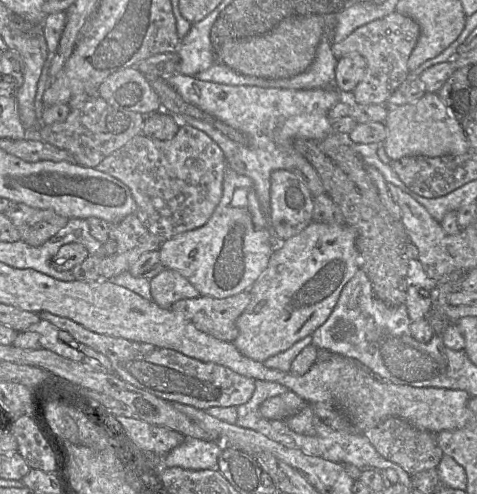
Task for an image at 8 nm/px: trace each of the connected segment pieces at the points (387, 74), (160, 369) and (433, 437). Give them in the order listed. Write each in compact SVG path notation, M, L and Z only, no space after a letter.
M394 11L357 28L345 39L332 45L336 59L351 52L358 52L367 61L366 73L353 90L353 101L356 104L386 103L409 75L408 59L419 36L418 23L413 18Z
M47 311L38 314L40 319L49 321L71 334L76 341L105 355L110 360L114 372L124 381L166 401L207 410L212 407L238 407L249 401L254 393L255 380L222 365L202 362L173 349L98 334L71 319Z
M390 417L364 432L375 449L387 460L399 465L411 476L437 469L444 452L439 446L437 433L419 429L399 417Z

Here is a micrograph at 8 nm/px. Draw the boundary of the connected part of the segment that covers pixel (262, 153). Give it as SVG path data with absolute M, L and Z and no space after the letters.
M178 72L171 75L168 81L185 102L245 134L248 144L241 145L205 122L187 115L173 115L176 119L181 119L181 123L189 124L210 136L222 150L228 167L253 181L261 210L267 220L270 210L271 173L278 169L292 171L293 154L295 154L293 142L296 139L320 141L333 133L328 112L341 101L336 88L293 90L248 85L234 86L201 81L194 76Z

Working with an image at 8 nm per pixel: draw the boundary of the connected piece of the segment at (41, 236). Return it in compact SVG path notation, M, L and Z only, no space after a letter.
M11 202L4 212L30 246L41 246L68 222L68 218L50 209L39 209L20 202Z

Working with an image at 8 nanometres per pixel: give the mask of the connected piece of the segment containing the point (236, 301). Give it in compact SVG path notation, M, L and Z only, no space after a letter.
M248 290L223 299L199 295L179 300L170 309L192 322L198 330L219 340L233 342L238 336L236 320L250 300Z

